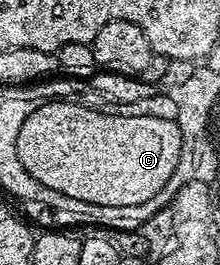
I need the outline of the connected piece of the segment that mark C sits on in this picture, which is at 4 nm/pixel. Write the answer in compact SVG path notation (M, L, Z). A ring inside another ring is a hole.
M45 102L19 131L17 148L23 169L47 189L95 205L143 205L167 185L179 165L181 133L176 120L160 117L115 117L73 102Z

